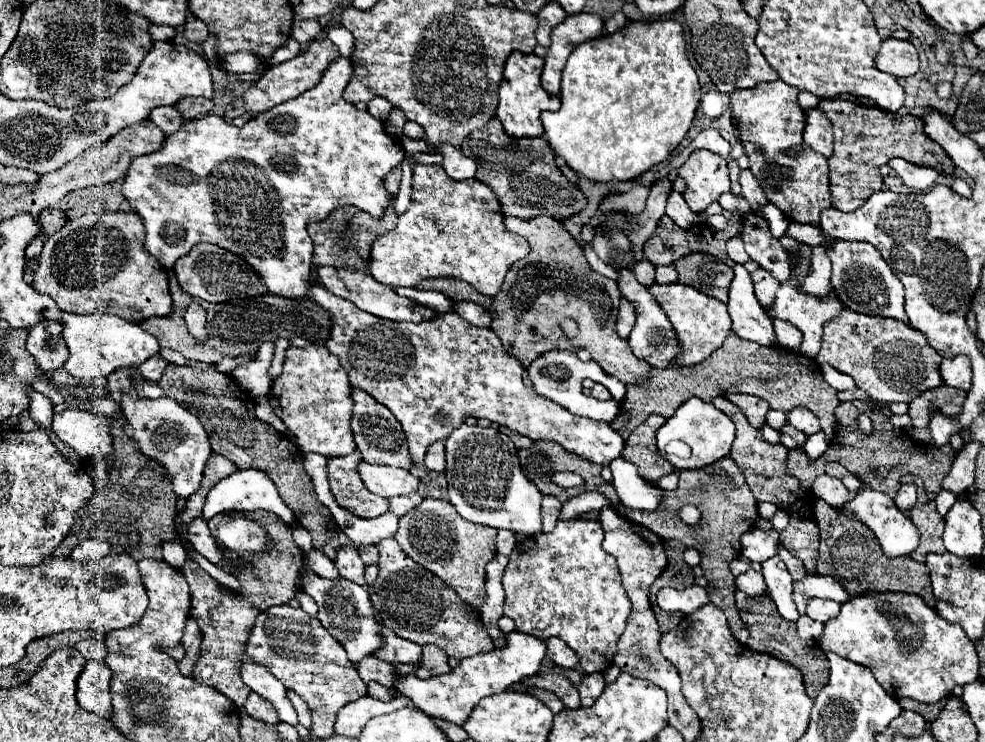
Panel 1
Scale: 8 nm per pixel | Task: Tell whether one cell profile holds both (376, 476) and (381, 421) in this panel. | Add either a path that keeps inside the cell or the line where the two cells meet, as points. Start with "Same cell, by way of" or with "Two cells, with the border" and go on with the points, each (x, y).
Two cells, with the border (362, 460), (365, 460), (367, 463), (370, 464), (398, 467), (405, 469), (405, 471), (412, 472)

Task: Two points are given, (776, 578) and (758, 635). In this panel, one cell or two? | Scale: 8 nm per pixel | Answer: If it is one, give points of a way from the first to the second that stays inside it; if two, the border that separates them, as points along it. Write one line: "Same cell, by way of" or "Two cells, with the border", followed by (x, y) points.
Two cells, with the border (768, 594), (773, 598), (779, 615), (781, 615), (784, 619), (787, 619), (788, 621), (796, 622)

